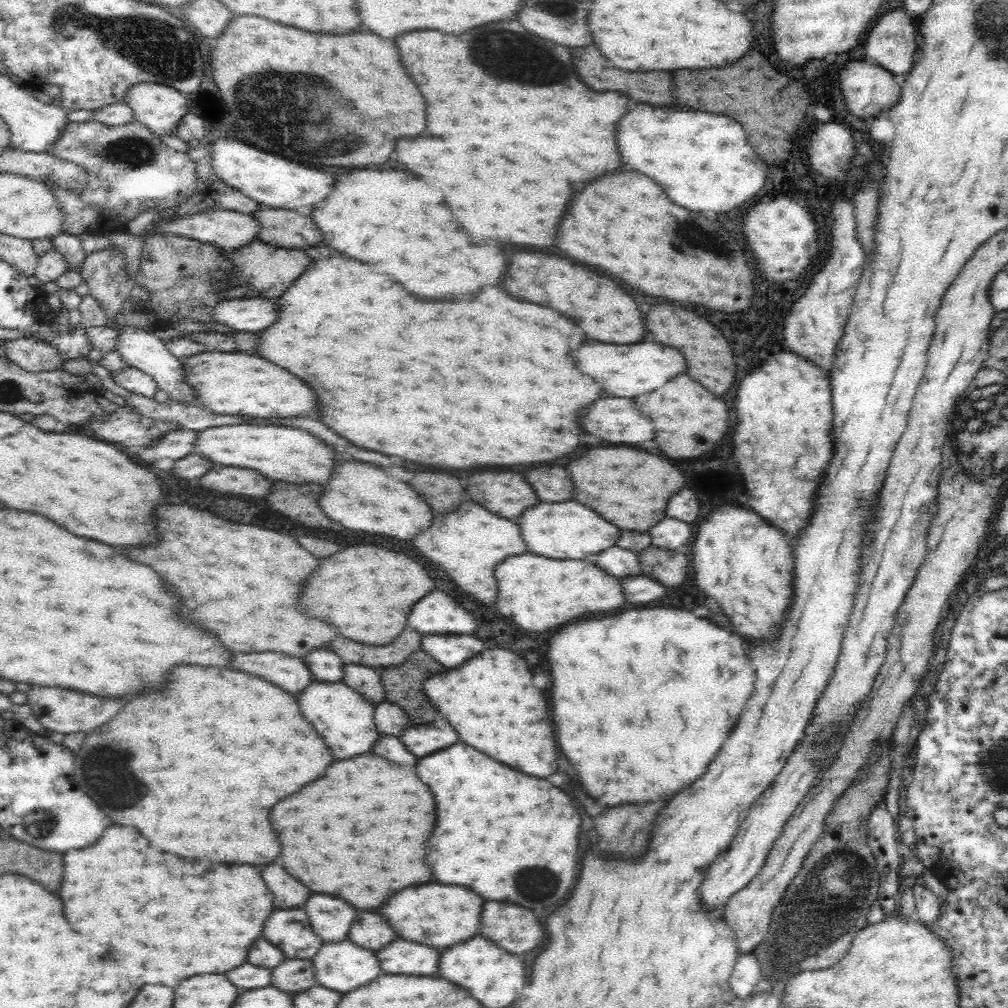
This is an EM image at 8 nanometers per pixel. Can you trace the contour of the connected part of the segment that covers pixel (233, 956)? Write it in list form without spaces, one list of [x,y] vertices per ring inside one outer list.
[[[110,826],[106,828],[106,832],[96,840],[96,844],[92,846],[86,846],[82,850],[68,850],[62,858],[64,862],[64,872],[62,872],[62,886],[60,886],[60,900],[62,900],[62,914],[68,922],[68,926],[80,934],[80,936],[96,936],[98,940],[106,934],[110,936],[110,948],[114,950],[116,956],[112,958],[118,958],[120,954],[126,954],[122,950],[122,942],[112,942],[112,940],[138,940],[142,942],[138,946],[138,950],[132,950],[132,954],[148,954],[138,966],[142,968],[140,970],[140,978],[144,984],[154,984],[154,986],[176,986],[180,980],[188,978],[188,976],[194,976],[194,974],[224,974],[226,970],[232,970],[234,966],[240,966],[244,964],[246,960],[246,954],[248,954],[248,948],[252,946],[252,942],[260,936],[262,932],[262,924],[264,920],[268,918],[268,914],[272,912],[272,894],[268,892],[268,888],[264,886],[262,878],[258,876],[256,868],[252,866],[234,866],[234,870],[230,870],[228,866],[220,866],[220,864],[212,863],[206,859],[184,859],[184,858],[172,858],[172,854],[160,854],[160,850],[150,850],[150,846],[146,844],[146,840],[140,836],[140,832],[132,826]]]

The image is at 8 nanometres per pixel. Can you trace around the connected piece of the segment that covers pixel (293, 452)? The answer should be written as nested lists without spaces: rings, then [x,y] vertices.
[[[235,422],[205,428],[195,434],[191,452],[210,460],[211,464],[253,470],[270,481],[322,484],[328,480],[332,468],[332,452],[328,452],[322,442],[308,436],[304,430],[290,430],[268,424]]]

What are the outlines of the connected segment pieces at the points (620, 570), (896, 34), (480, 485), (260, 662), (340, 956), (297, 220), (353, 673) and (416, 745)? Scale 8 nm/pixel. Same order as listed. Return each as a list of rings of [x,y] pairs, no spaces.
[[[616,545],[609,546],[597,557],[595,564],[618,580],[626,576],[640,576],[641,574],[636,555]]]
[[[892,4],[876,17],[864,40],[864,56],[890,74],[906,74],[916,60],[915,22],[901,4]]]
[[[474,472],[466,478],[464,490],[472,502],[511,521],[538,502],[516,472]]]
[[[281,652],[234,654],[230,658],[230,668],[263,678],[290,694],[297,694],[314,682],[311,672],[300,658]]]
[[[347,939],[323,943],[310,961],[316,984],[328,990],[336,990],[336,992],[350,992],[362,984],[368,984],[380,974],[378,959],[374,951],[360,948]]]
[[[264,208],[249,214],[258,223],[255,240],[287,249],[305,249],[320,243],[322,234],[308,213]]]
[[[343,664],[341,671],[340,682],[356,691],[366,702],[377,705],[385,700],[379,669],[356,664]]]
[[[438,717],[427,725],[408,726],[398,737],[404,748],[416,758],[428,756],[456,742],[456,732],[443,717]]]

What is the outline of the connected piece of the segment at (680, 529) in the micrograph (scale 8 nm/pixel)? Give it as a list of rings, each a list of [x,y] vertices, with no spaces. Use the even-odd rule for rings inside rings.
[[[662,518],[647,531],[651,545],[665,550],[682,551],[692,539],[690,526],[674,518]]]

